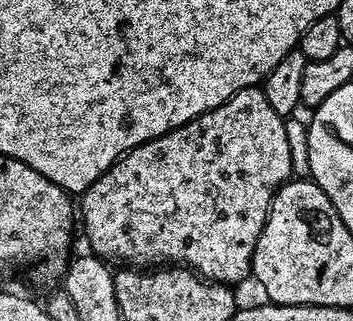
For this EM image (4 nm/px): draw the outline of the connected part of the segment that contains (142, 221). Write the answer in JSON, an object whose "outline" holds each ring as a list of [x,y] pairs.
{"outline":[[[260,85],[248,86],[243,88],[239,92],[235,92],[235,96],[231,96],[223,104],[219,104],[219,108],[209,110],[206,114],[200,114],[198,118],[193,118],[187,124],[183,124],[178,130],[172,130],[165,133],[163,136],[151,139],[150,142],[145,142],[142,146],[137,146],[134,150],[124,154],[122,158],[117,159],[115,165],[111,168],[107,168],[107,172],[103,172],[103,176],[99,176],[99,180],[95,180],[95,184],[91,184],[86,188],[85,193],[80,195],[79,198],[79,222],[85,225],[85,238],[89,241],[88,249],[97,257],[108,260],[110,263],[121,262],[117,264],[128,264],[133,268],[153,268],[158,264],[180,264],[198,274],[203,278],[209,279],[211,282],[219,282],[222,284],[234,284],[233,282],[241,282],[246,277],[250,277],[253,269],[253,253],[255,252],[255,244],[259,240],[259,236],[263,232],[265,227],[265,221],[269,215],[269,206],[273,202],[273,196],[277,193],[277,190],[287,181],[290,181],[293,174],[293,165],[291,164],[291,144],[287,144],[287,128],[285,127],[286,119],[279,116],[279,112],[275,112],[275,108],[271,108],[271,104],[267,104],[267,96],[264,89]]]}

